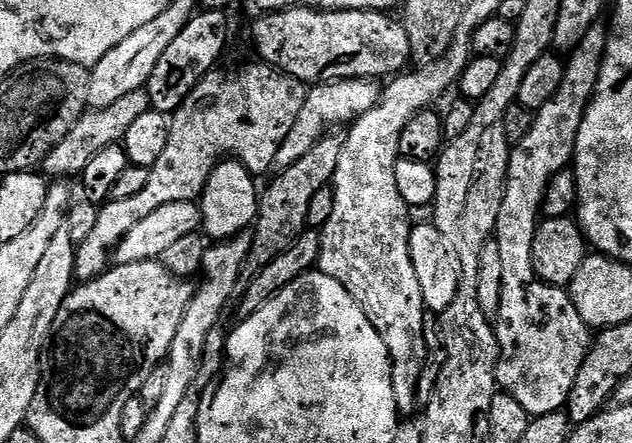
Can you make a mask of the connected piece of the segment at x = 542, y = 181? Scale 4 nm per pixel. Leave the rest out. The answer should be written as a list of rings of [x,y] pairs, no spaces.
[[[599,24],[588,28],[584,40],[580,40],[580,44],[576,44],[576,48],[569,51],[560,88],[552,96],[552,100],[544,104],[544,108],[536,111],[528,136],[524,136],[524,140],[517,142],[511,149],[506,173],[506,195],[504,204],[500,204],[500,216],[494,229],[493,241],[497,242],[500,248],[500,261],[504,267],[500,308],[494,326],[494,335],[498,338],[498,384],[505,393],[520,400],[522,407],[531,416],[551,414],[565,407],[576,384],[580,364],[584,364],[586,359],[587,347],[592,342],[592,331],[584,324],[584,320],[580,320],[580,312],[576,312],[576,304],[570,302],[569,293],[565,289],[542,282],[536,276],[532,268],[532,240],[543,217],[542,204],[546,200],[548,184],[561,170],[567,169],[573,163],[576,136],[580,132],[580,124],[594,95],[602,61],[606,55],[608,30],[607,27],[605,30],[604,26]]]

